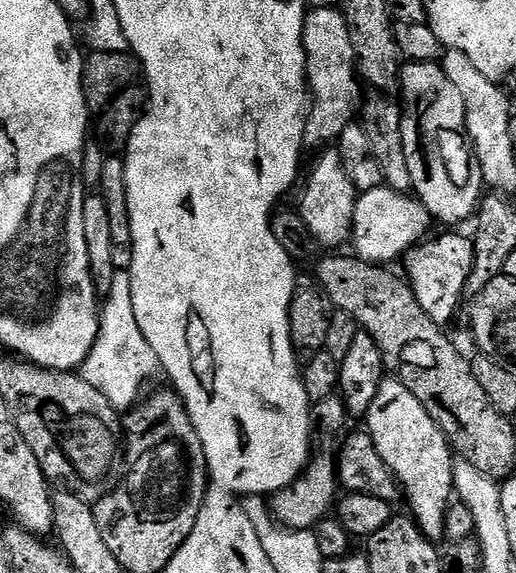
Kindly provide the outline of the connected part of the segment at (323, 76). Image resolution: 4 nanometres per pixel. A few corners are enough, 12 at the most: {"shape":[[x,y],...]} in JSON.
{"shape":[[339,7],[304,18],[305,145],[339,141],[362,108]]}

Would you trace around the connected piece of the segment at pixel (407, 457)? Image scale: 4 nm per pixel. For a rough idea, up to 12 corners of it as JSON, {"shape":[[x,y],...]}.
{"shape":[[395,378],[366,431],[416,526],[445,539],[454,453]]}

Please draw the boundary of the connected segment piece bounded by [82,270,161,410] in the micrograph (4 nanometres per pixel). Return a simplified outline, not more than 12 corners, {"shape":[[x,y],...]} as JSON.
{"shape":[[117,270],[83,378],[117,410],[160,371]]}

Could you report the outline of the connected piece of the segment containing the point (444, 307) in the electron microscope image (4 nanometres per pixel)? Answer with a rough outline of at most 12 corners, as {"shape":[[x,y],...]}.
{"shape":[[464,236],[425,239],[402,264],[418,306],[448,326],[474,262]]}

